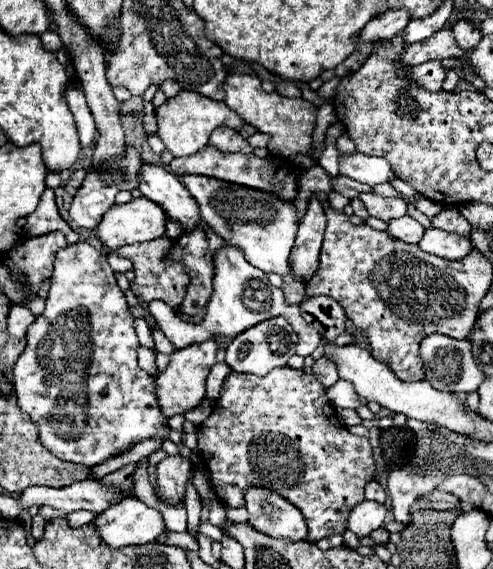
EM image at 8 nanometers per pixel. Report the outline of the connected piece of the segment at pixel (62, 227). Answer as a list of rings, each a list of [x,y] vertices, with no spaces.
[[[50,188],[44,190],[38,208],[28,216],[28,224],[24,230],[28,236],[42,236],[42,234],[60,230],[60,232],[64,232],[68,244],[80,242],[80,236],[60,218],[56,202],[54,202],[54,190],[50,190]]]

